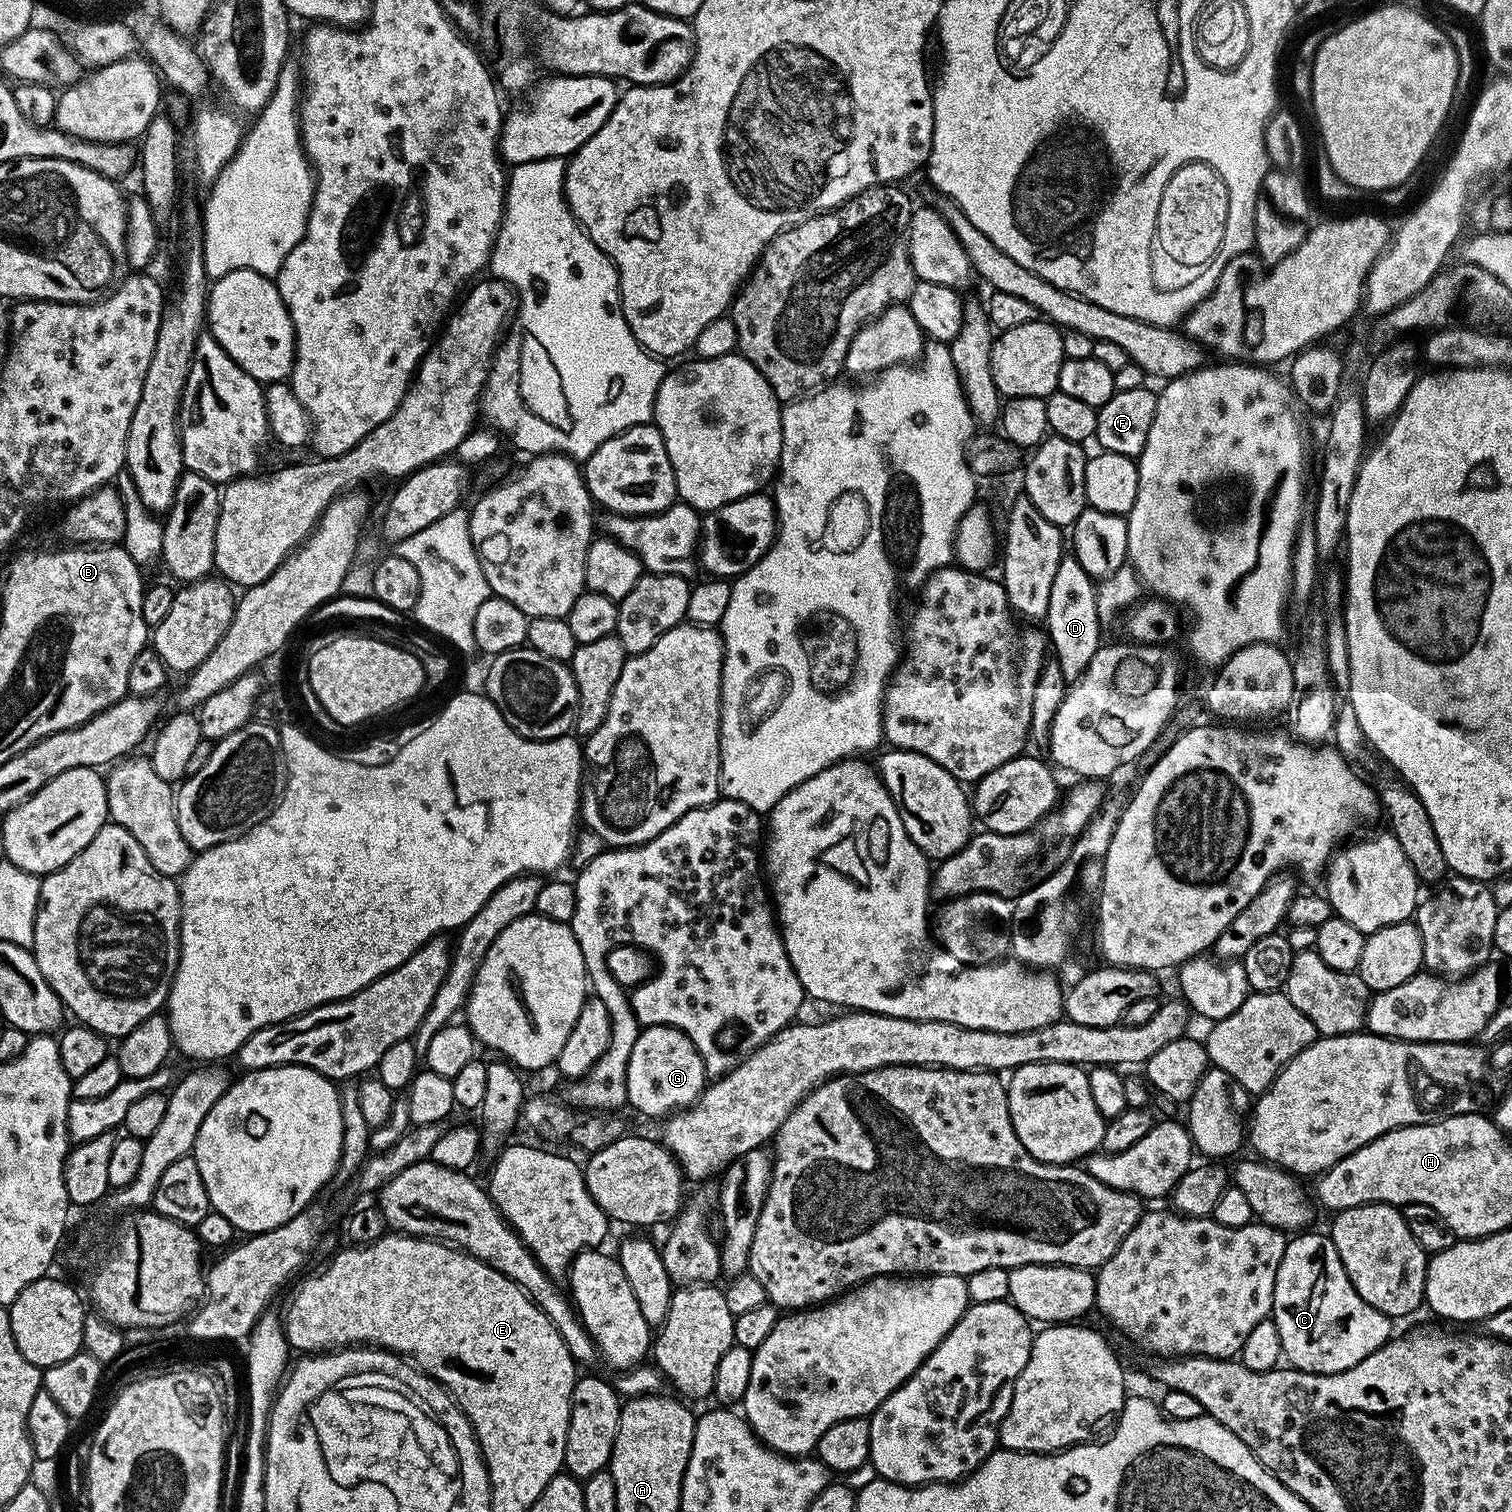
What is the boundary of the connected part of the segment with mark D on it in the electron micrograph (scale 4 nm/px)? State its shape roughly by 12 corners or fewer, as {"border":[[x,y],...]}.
{"border":[[1058,562],[1042,621],[1065,681],[1102,647],[1097,581]]}

